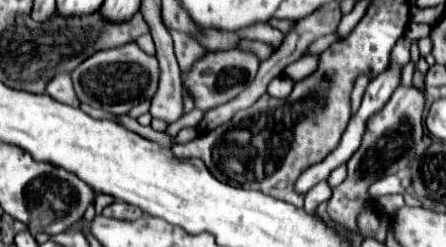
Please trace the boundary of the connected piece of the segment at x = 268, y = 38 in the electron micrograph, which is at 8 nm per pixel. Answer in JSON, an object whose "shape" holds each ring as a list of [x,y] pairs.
{"shape":[[[261,23],[261,25],[251,25],[249,29],[239,31],[239,35],[241,35],[243,39],[263,41],[263,43],[269,43],[269,45],[273,45],[273,47],[281,45],[281,41],[283,41],[283,33],[281,33],[281,31],[277,31],[277,29],[273,29],[273,27],[269,27],[267,23]]]}

